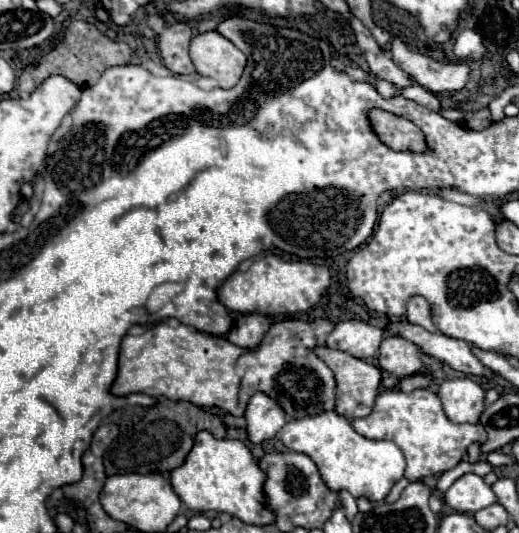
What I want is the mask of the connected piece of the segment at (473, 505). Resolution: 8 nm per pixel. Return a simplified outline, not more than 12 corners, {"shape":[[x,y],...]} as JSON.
{"shape":[[464,474],[444,492],[456,512],[494,504],[492,488],[480,476]]}

